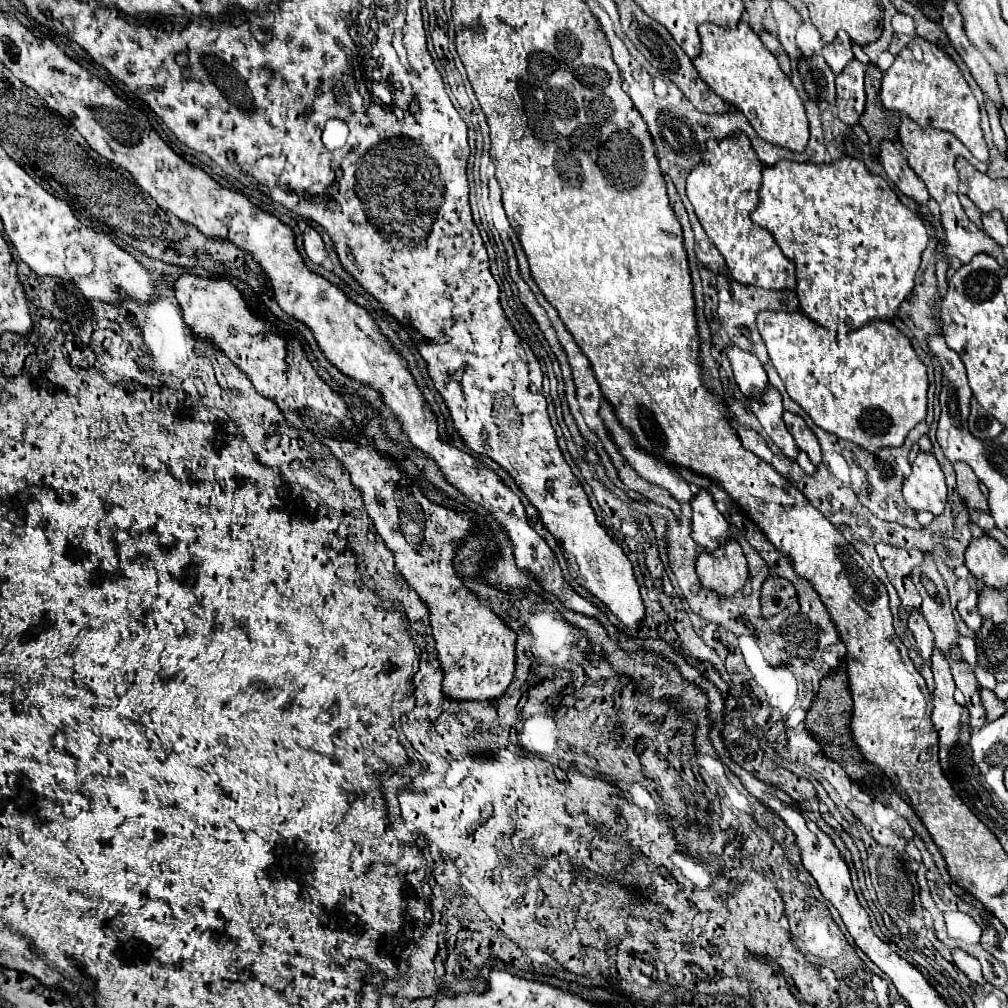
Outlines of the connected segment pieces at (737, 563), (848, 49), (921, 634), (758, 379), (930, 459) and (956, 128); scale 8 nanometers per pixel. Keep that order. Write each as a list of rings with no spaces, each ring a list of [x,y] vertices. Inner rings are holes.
[[[728,539],[726,547],[718,547],[718,551],[700,551],[696,561],[696,573],[702,587],[708,587],[728,597],[736,595],[748,579],[748,567],[742,547],[736,539]]]
[[[840,31],[832,43],[824,45],[822,55],[824,55],[826,63],[830,65],[830,69],[838,75],[846,67],[846,63],[850,63],[850,59],[854,59],[850,37],[844,31]]]
[[[910,611],[908,629],[912,631],[912,635],[918,643],[922,659],[930,661],[930,655],[932,655],[932,649],[934,649],[934,635],[932,635],[932,631],[930,631],[930,627],[928,627],[928,623],[926,623],[926,619],[920,611]]]
[[[734,345],[726,347],[726,355],[730,359],[734,379],[740,387],[740,391],[744,395],[760,397],[762,389],[766,389],[766,385],[768,385],[768,375],[764,371],[762,363],[758,361],[758,357],[752,353],[746,353],[744,349],[734,347]]]
[[[920,451],[912,463],[912,475],[904,479],[904,499],[914,511],[940,515],[946,507],[948,487],[932,451]]]
[[[917,36],[904,47],[880,81],[880,99],[886,109],[900,111],[922,127],[954,133],[978,161],[990,163],[988,145],[980,129],[978,101],[954,59],[936,43]]]

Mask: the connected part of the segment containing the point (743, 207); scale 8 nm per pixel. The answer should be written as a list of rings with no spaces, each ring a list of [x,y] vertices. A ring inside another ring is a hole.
[[[740,131],[726,139],[708,139],[706,145],[708,147],[702,161],[688,175],[686,195],[700,225],[726,259],[730,275],[738,283],[762,289],[796,289],[794,263],[784,257],[772,233],[750,219],[750,213],[758,205],[762,163],[758,161],[748,137]]]

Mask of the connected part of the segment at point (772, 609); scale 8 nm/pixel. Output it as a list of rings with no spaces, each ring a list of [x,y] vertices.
[[[770,575],[762,587],[762,615],[772,617],[786,609],[786,601],[794,595],[794,585],[788,579],[782,579],[778,575]]]

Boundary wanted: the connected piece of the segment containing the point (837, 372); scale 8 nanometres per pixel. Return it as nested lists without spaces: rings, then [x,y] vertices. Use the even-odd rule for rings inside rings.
[[[760,311],[758,331],[768,347],[774,369],[786,385],[788,395],[796,401],[810,419],[824,431],[852,441],[868,451],[882,447],[898,447],[908,431],[926,417],[928,371],[924,361],[912,349],[910,339],[888,321],[870,321],[862,329],[838,335],[814,323],[802,311],[780,313]]]

